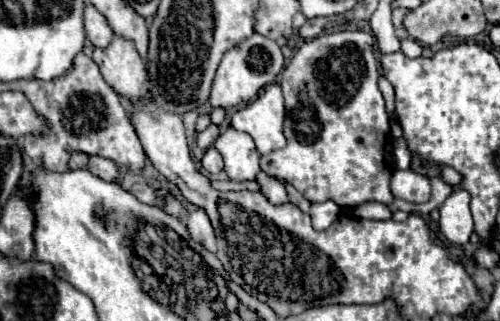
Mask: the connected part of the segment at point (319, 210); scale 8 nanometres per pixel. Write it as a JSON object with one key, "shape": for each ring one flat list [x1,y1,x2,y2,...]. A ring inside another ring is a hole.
{"shape":[[326,200,326,202,314,202,310,208,310,216,312,216,312,226,316,230,324,230,328,228,340,214,340,206]]}

